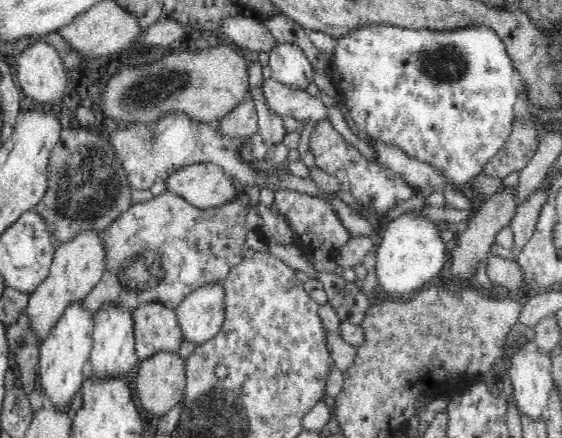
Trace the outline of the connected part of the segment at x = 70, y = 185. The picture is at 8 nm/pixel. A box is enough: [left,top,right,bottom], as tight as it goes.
[35,128,131,244]

